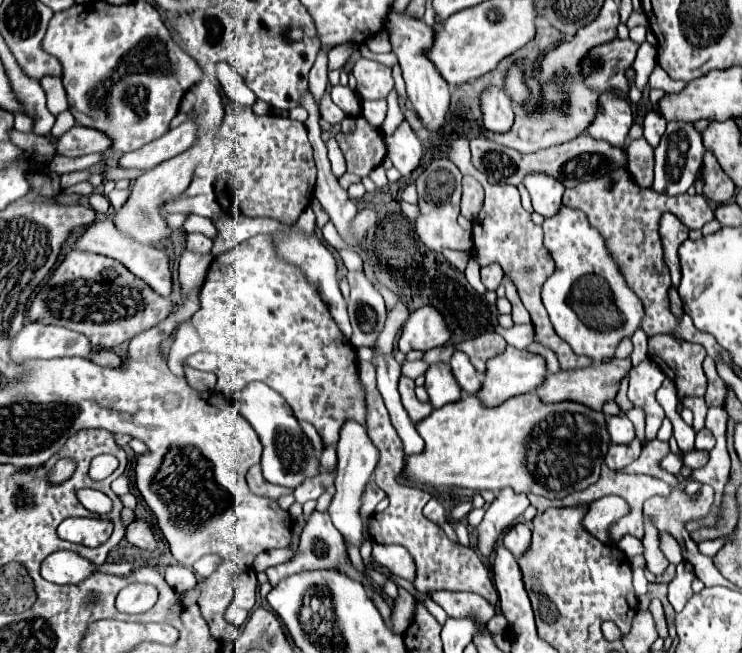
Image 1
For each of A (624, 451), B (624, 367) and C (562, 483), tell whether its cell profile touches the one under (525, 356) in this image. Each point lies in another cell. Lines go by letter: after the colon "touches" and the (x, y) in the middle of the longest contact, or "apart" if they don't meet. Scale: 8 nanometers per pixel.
A: apart
B: touches (542, 384)
C: touches (502, 402)

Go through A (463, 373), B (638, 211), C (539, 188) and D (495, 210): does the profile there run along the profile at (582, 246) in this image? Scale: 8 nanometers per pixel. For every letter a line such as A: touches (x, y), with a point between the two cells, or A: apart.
A: apart
B: touches (612, 256)
C: touches (555, 213)
D: touches (545, 307)

